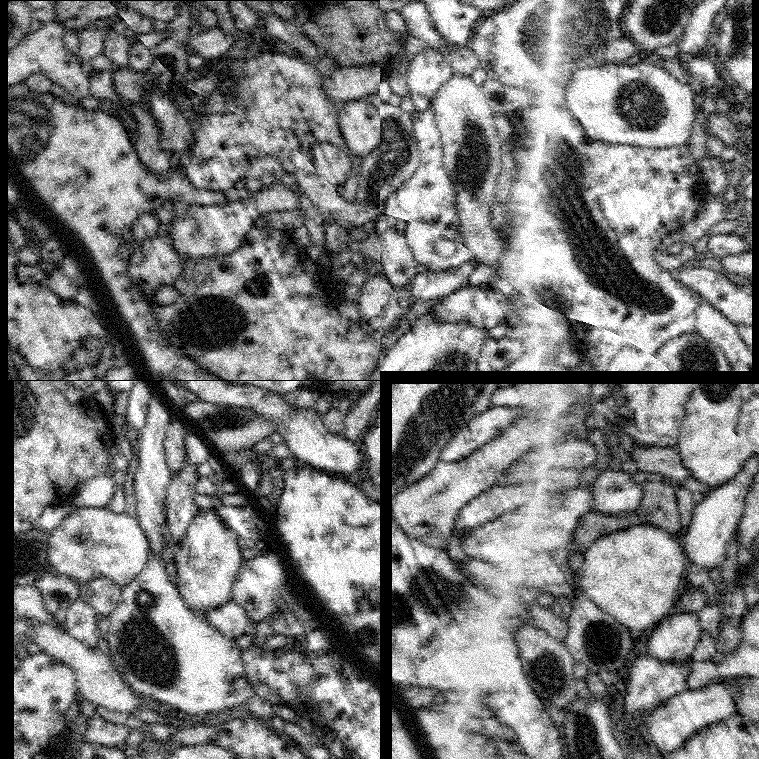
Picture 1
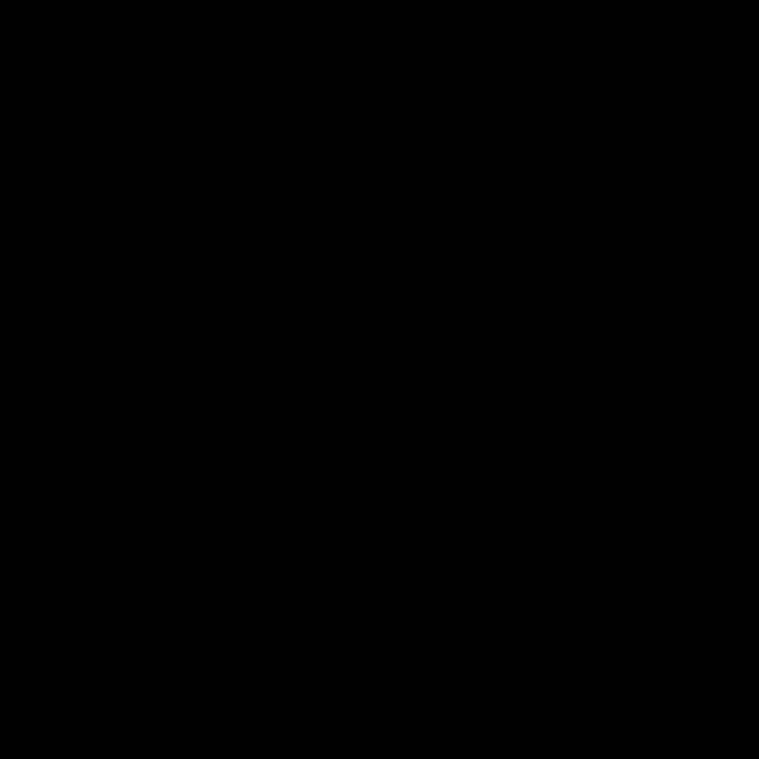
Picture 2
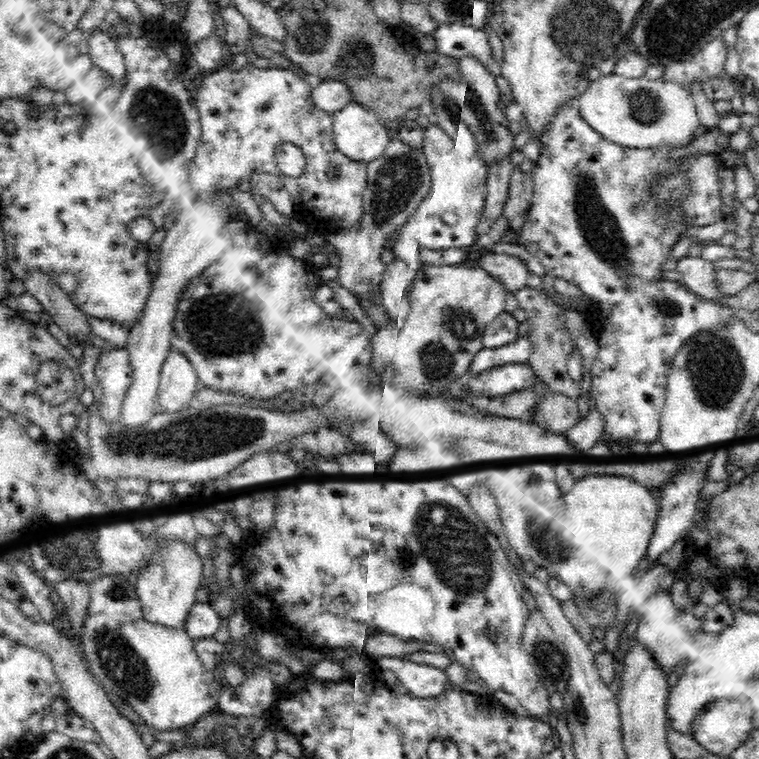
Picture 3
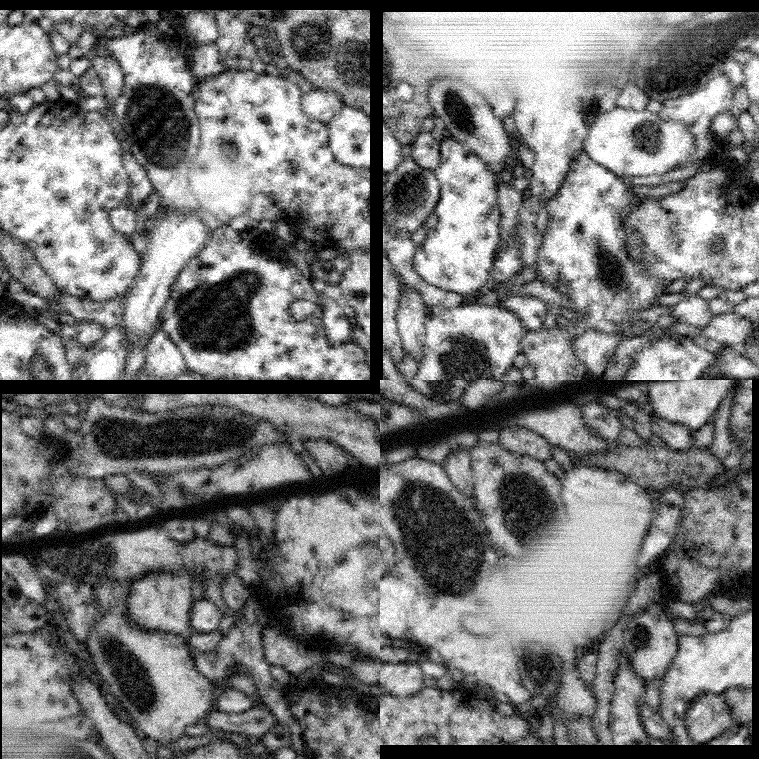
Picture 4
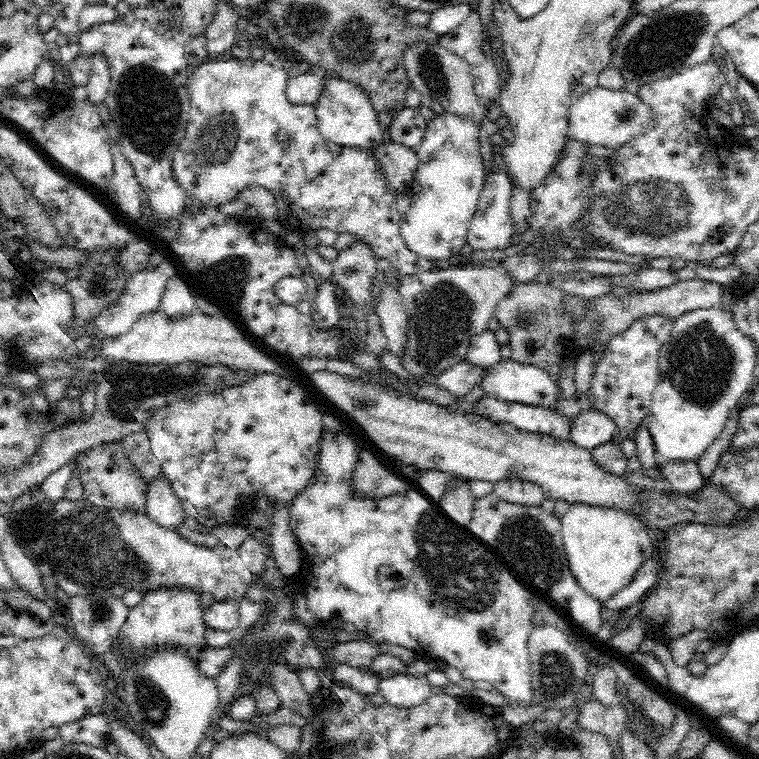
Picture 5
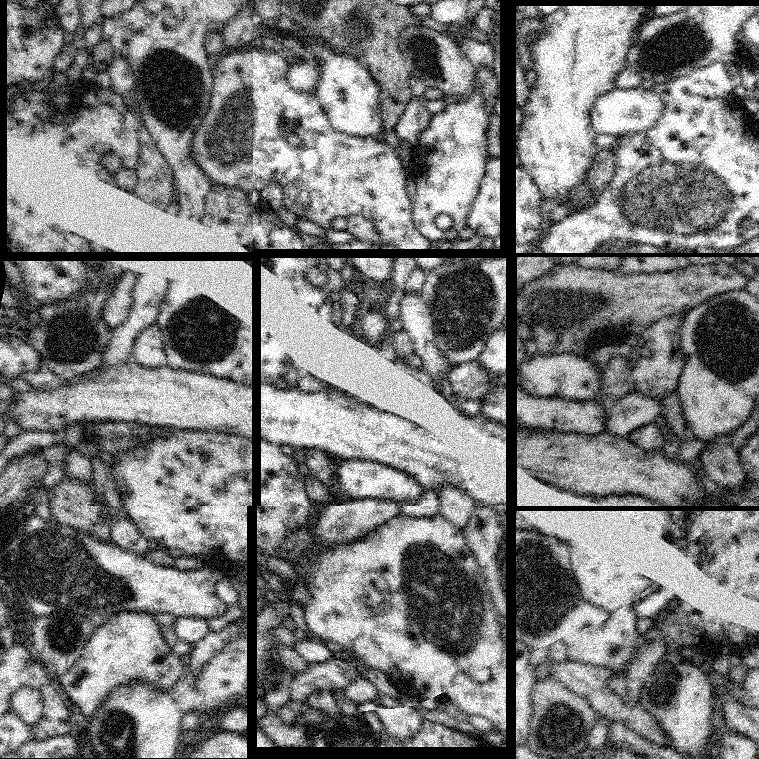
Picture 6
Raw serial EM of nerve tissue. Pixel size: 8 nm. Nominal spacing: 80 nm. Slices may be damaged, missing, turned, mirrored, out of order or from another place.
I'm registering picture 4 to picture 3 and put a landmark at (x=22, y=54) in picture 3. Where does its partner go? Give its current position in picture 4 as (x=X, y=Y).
(x=9, y=45)

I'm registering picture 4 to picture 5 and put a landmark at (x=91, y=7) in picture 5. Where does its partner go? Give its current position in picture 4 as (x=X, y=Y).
(x=98, y=22)

